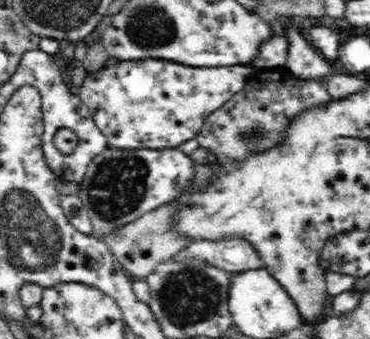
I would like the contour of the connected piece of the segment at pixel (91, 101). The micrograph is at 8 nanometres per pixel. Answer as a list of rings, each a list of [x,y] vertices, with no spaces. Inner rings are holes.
[[[120,61],[114,66],[89,73],[79,87],[78,96],[89,106],[97,127],[103,131],[108,144],[118,149],[175,148],[196,137],[205,118],[214,109],[220,108],[234,93],[241,91],[249,75],[255,71],[247,65],[192,68],[171,61]]]

